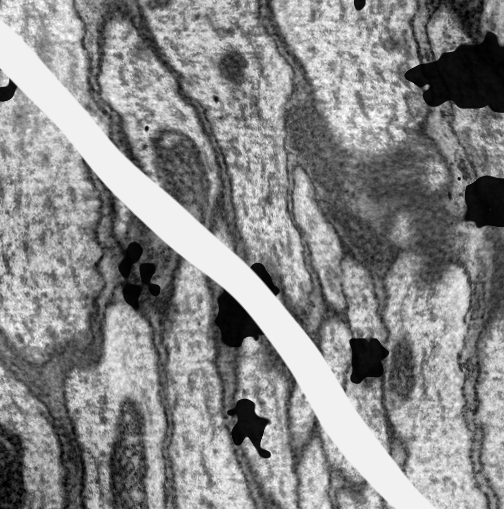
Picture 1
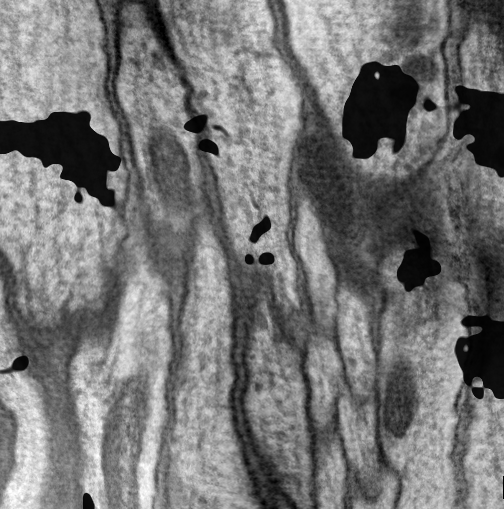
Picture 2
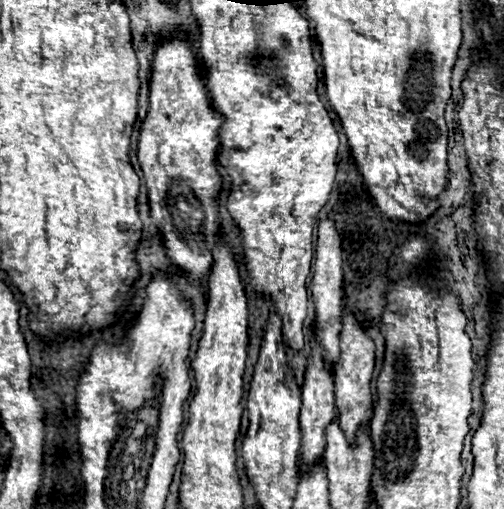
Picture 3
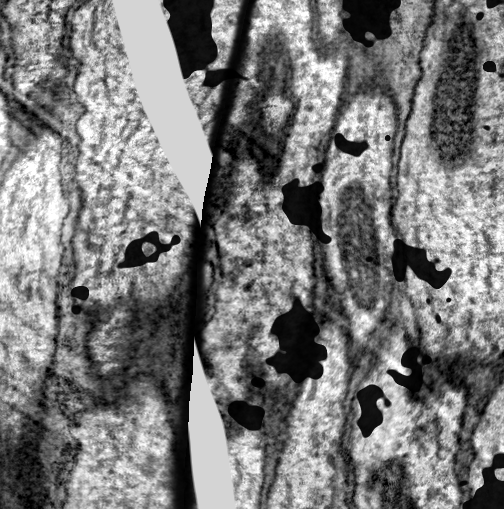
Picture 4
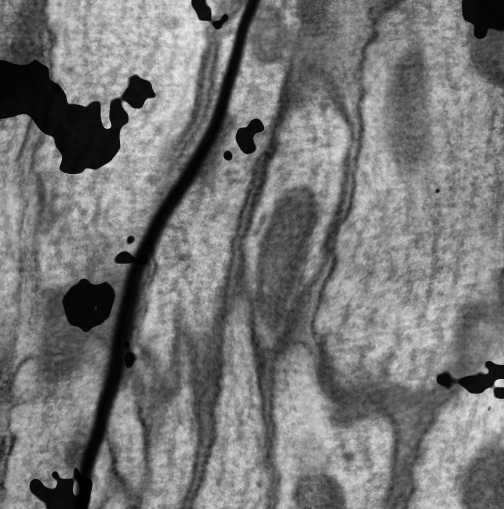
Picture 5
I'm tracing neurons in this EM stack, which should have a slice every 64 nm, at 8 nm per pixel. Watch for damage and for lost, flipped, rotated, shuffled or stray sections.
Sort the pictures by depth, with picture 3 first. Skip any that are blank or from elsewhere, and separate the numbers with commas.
3, 2, 1, 5, 4

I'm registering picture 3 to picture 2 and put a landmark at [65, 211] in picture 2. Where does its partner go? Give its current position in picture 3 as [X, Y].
[77, 250]

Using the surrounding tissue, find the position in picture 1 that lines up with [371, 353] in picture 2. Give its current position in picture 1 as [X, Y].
[377, 321]

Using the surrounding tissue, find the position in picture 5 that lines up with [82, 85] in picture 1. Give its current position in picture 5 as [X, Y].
[369, 134]

